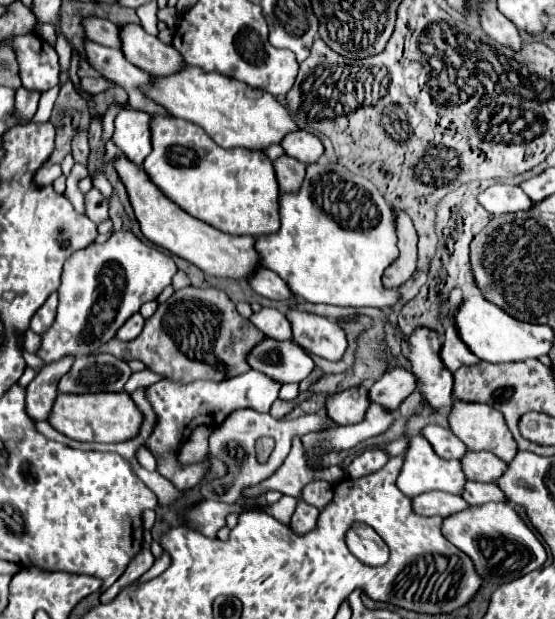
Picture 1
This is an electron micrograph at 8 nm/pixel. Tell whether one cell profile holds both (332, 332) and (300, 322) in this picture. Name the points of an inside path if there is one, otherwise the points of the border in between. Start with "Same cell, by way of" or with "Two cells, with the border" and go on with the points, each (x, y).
Same cell, by way of (302, 323)

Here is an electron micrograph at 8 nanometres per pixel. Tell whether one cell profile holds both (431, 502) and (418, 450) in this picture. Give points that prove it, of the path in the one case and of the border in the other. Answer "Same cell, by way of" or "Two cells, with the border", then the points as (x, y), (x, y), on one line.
Two cells, with the border (412, 498), (418, 497), (423, 493), (435, 491), (444, 491), (447, 493), (454, 493), (455, 495), (462, 496)

